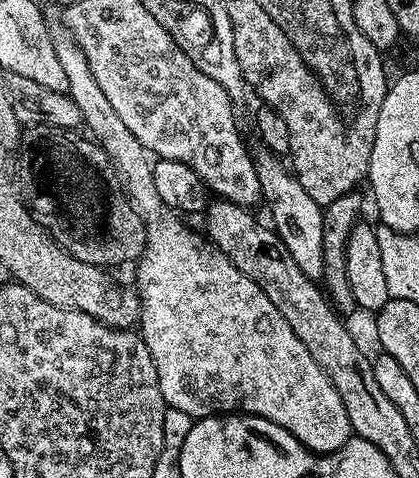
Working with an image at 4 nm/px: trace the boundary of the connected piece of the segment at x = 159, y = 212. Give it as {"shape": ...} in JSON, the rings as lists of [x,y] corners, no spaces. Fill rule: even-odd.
{"shape":[[[53,21],[49,25],[48,31],[50,32],[50,40],[54,42],[54,53],[58,56],[62,69],[66,71],[66,84],[68,85],[66,93],[69,98],[74,100],[74,104],[78,104],[81,123],[85,127],[88,125],[92,129],[90,131],[91,137],[106,152],[106,156],[110,156],[110,160],[120,177],[120,182],[124,185],[124,191],[130,200],[130,204],[140,213],[140,219],[144,221],[146,240],[148,242],[144,245],[144,250],[140,253],[139,259],[134,266],[134,269],[136,269],[136,283],[134,283],[134,286],[140,295],[138,333],[144,339],[146,348],[150,348],[150,356],[154,356],[154,368],[158,372],[158,388],[162,388],[165,407],[172,407],[181,412],[186,412],[193,420],[214,418],[237,412],[253,414],[259,418],[270,420],[282,428],[286,428],[286,432],[293,434],[307,450],[311,450],[317,456],[327,456],[333,454],[336,450],[341,450],[354,435],[352,425],[350,424],[350,416],[346,416],[346,407],[342,405],[342,396],[338,396],[338,392],[334,392],[334,384],[330,384],[326,372],[322,372],[322,368],[318,368],[318,364],[314,364],[314,356],[310,356],[310,352],[306,352],[306,344],[302,344],[302,340],[298,340],[298,336],[294,336],[294,328],[290,328],[290,324],[286,324],[286,319],[282,316],[282,312],[278,312],[278,308],[274,308],[274,304],[270,304],[270,296],[266,296],[266,292],[262,292],[262,288],[258,288],[258,284],[254,284],[254,280],[250,280],[250,276],[238,272],[238,268],[234,268],[234,264],[222,251],[216,249],[211,242],[205,240],[199,233],[196,235],[184,223],[187,221],[177,211],[167,206],[162,200],[162,196],[158,196],[158,191],[154,188],[153,154],[143,146],[138,140],[138,136],[134,136],[134,132],[130,132],[130,128],[126,128],[126,124],[122,124],[122,119],[119,118],[118,112],[114,112],[110,100],[106,100],[106,95],[102,93],[102,88],[98,88],[98,80],[94,80],[94,72],[90,72],[90,64],[86,64],[86,56],[82,52],[80,45],[74,40],[74,36],[64,27],[63,21]]]}

